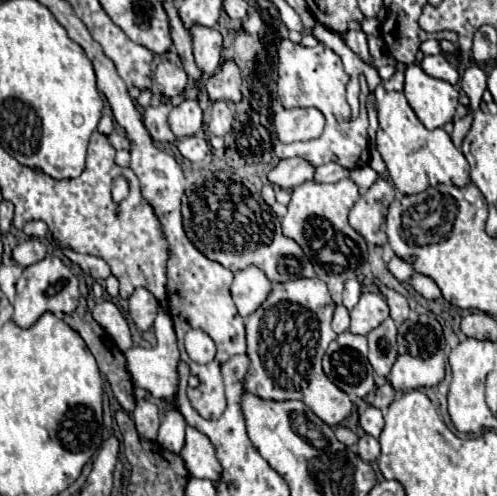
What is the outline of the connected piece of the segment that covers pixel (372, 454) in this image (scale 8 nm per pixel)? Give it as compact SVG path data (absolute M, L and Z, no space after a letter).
M363 434L357 442L357 450L359 450L359 456L367 462L375 462L379 458L379 442L369 436L369 434Z

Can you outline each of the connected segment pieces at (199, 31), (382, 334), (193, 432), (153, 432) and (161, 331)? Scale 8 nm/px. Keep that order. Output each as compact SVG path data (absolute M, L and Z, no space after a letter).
M195 26L191 30L191 38L193 38L193 54L195 54L195 62L197 66L203 70L203 74L213 76L223 60L221 60L221 34L213 28L203 28L203 26Z
M387 318L379 328L367 334L369 362L379 376L389 378L389 372L397 360L397 324Z
M187 426L187 440L181 450L181 458L185 460L187 470L193 478L217 480L221 474L221 466L215 458L213 444L205 434L201 434L193 426Z
M137 400L137 406L133 410L133 420L137 426L137 432L143 440L157 440L157 432L159 432L159 414L157 414L157 406L149 400Z
M159 306L157 310L157 318L155 318L155 336L157 336L157 344L153 348L129 348L125 352L127 358L127 370L131 374L131 380L135 386L151 392L153 398L161 398L165 402L175 402L177 396L177 386L179 386L179 348L177 348L177 340L175 340L175 332L173 332L173 322L169 312Z

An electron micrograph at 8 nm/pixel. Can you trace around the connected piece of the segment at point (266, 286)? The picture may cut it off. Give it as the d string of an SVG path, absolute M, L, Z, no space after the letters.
M249 266L245 270L235 272L233 284L231 284L231 296L243 318L255 312L259 304L263 304L269 292L271 292L271 282L259 268Z

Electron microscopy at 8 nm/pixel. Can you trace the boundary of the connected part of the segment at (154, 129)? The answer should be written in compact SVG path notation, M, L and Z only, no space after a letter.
M161 104L157 108L149 106L145 112L143 112L143 126L147 128L149 136L155 140L155 142L173 142L175 136L167 124L167 116L169 116L169 110L171 106L167 104Z

